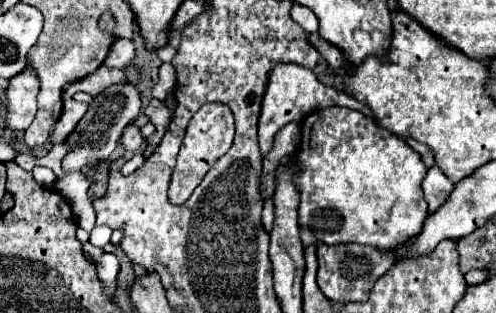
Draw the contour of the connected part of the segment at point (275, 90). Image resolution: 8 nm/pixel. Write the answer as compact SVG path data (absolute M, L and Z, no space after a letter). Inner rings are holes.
M280 63L280 65L276 65L274 71L270 73L270 79L268 79L268 87L266 87L264 101L262 101L262 115L260 115L260 121L258 121L258 141L260 141L260 153L262 153L262 157L266 157L272 151L274 137L276 137L276 133L284 125L288 125L290 121L300 121L308 113L318 111L322 107L330 107L330 105L350 107L350 109L356 109L356 111L360 111L364 115L374 117L374 113L366 105L358 103L350 95L338 93L336 89L322 85L314 77L314 73L310 69L304 69L304 67L294 65L294 63Z

